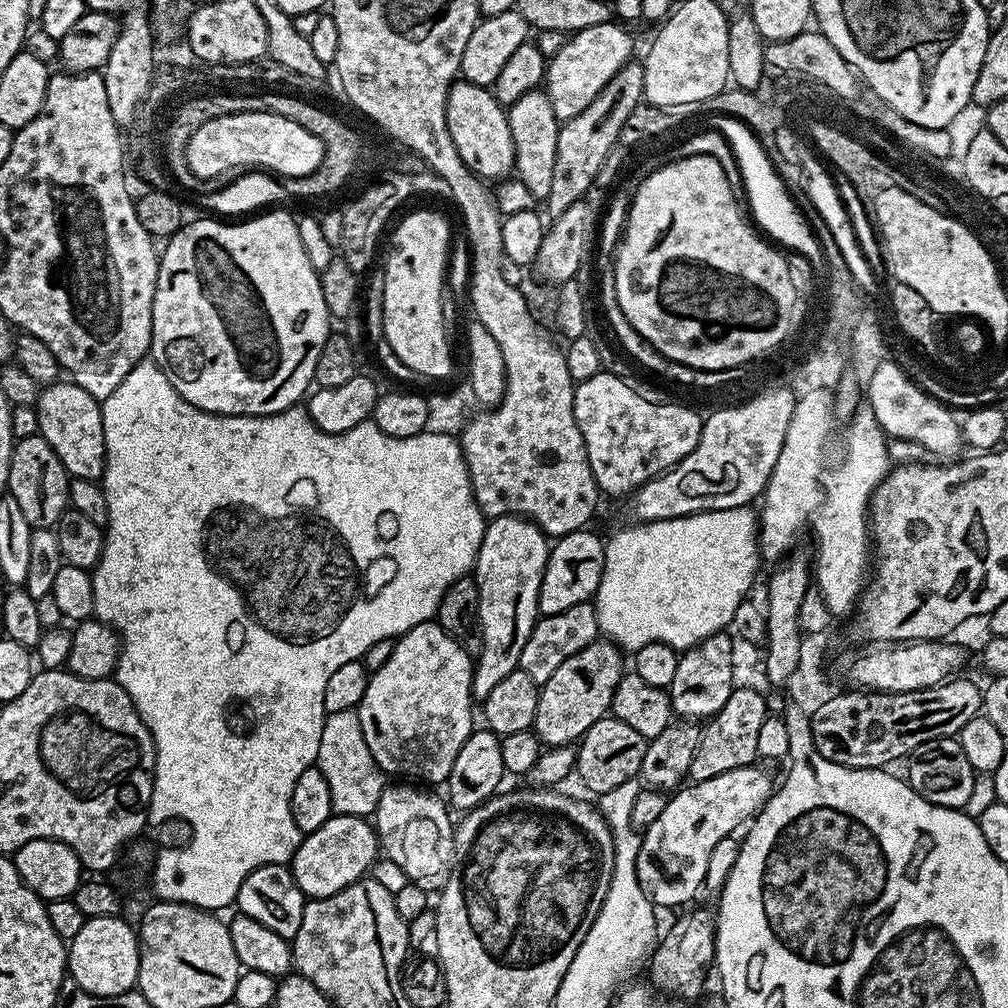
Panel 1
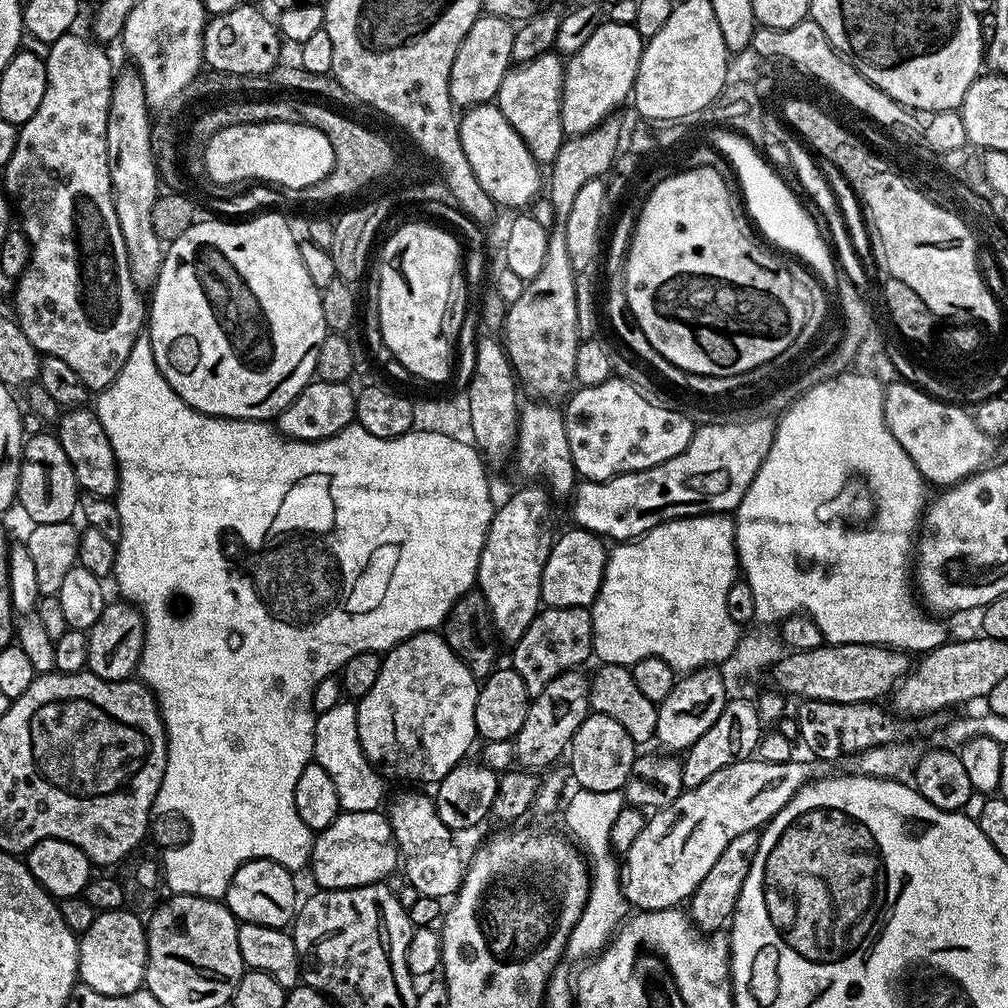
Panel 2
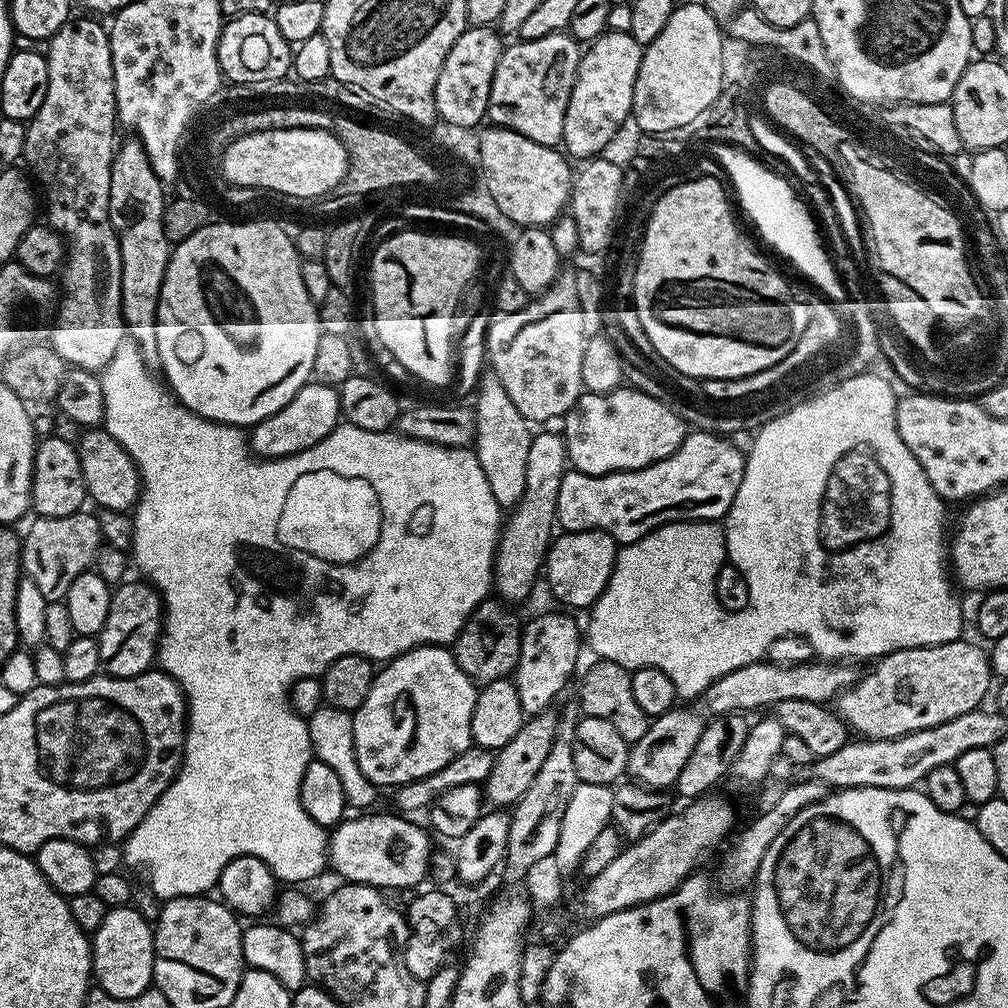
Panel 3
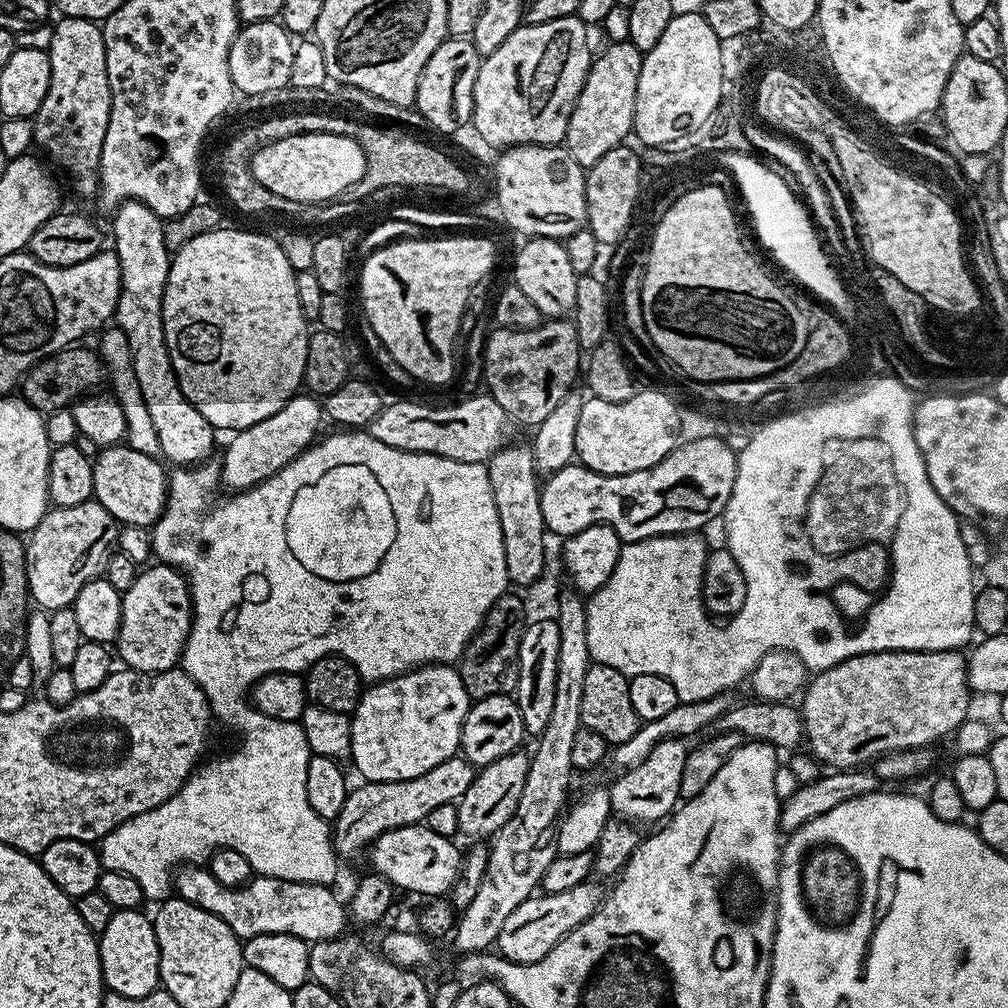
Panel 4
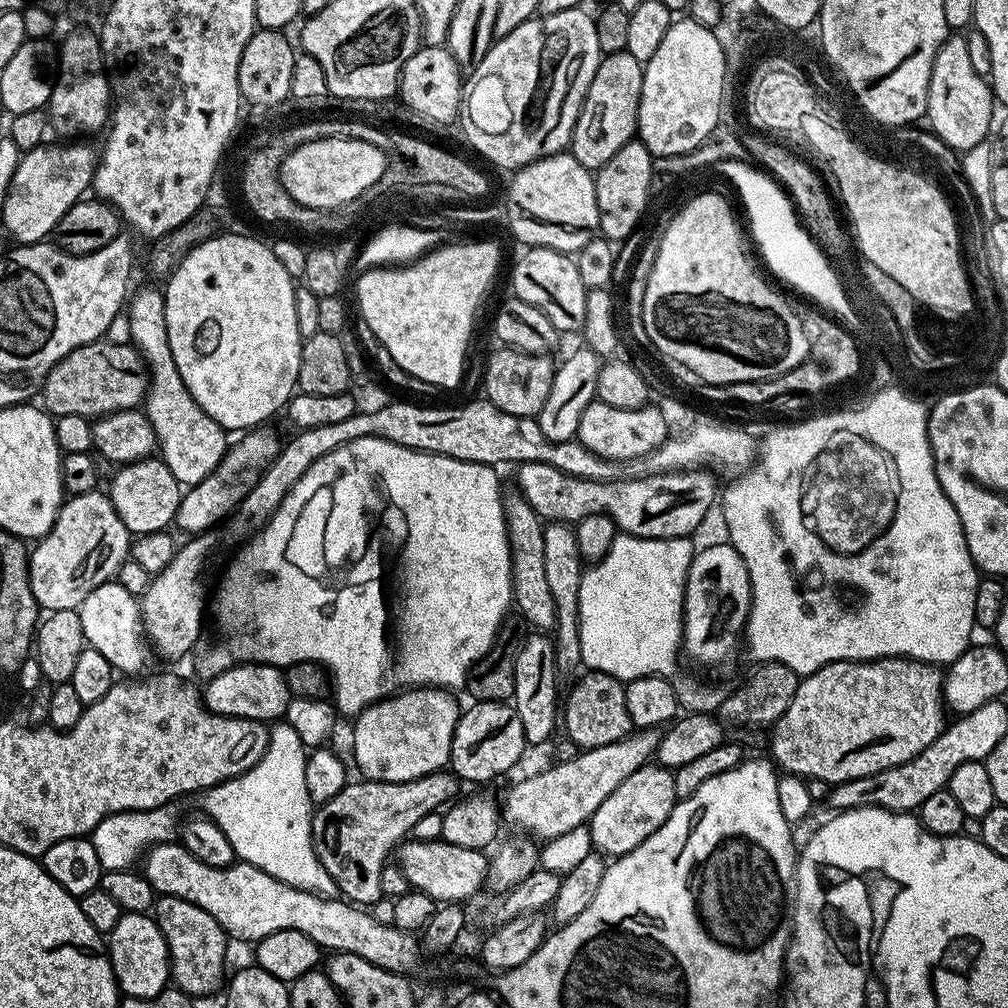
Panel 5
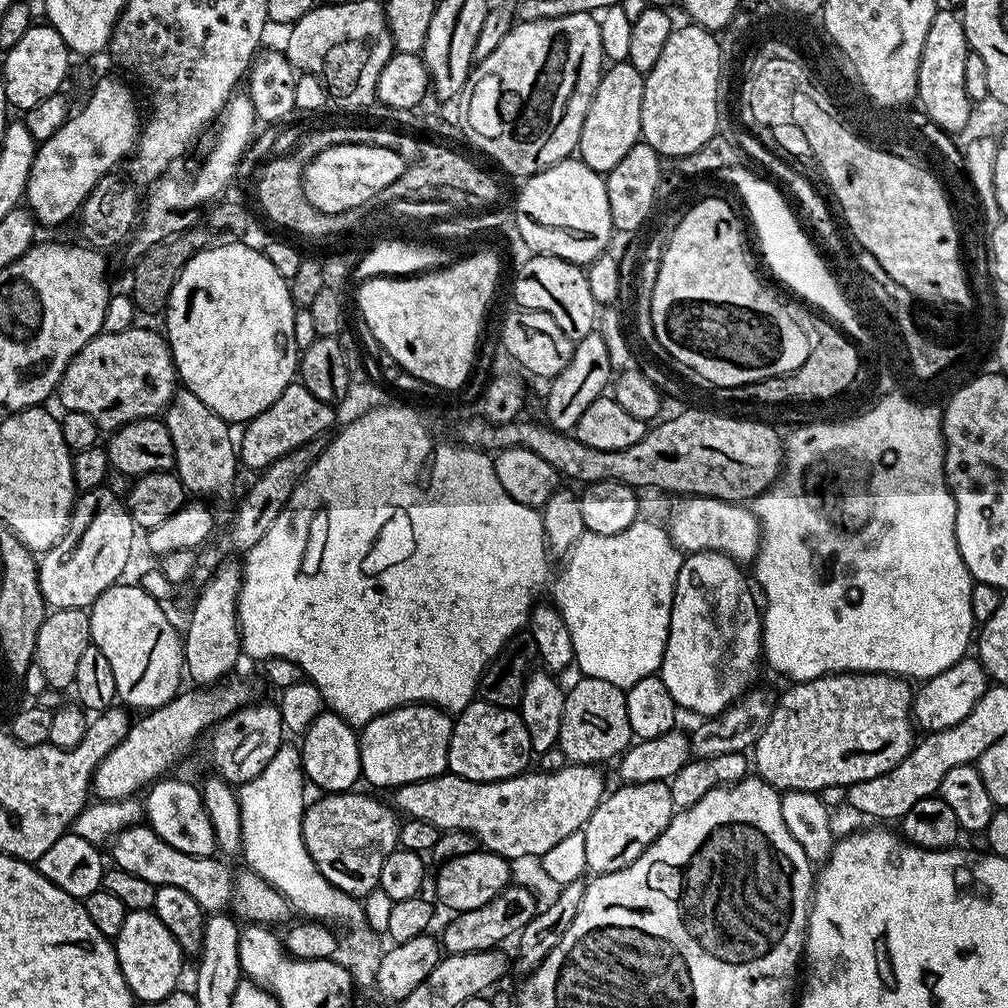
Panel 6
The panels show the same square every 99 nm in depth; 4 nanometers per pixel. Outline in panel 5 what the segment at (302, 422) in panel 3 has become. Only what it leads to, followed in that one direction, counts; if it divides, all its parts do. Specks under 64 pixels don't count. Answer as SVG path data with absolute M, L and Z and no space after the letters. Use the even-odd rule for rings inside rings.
M257 426L245 431L240 441L229 443L222 462L202 478L202 482L191 485L181 495L180 505L176 511L175 527L180 527L184 534L199 534L223 525L236 511L236 507L254 490L258 478L278 455L282 447L282 436L272 426ZM221 523L221 524L220 524ZM220 524L220 525L216 525Z

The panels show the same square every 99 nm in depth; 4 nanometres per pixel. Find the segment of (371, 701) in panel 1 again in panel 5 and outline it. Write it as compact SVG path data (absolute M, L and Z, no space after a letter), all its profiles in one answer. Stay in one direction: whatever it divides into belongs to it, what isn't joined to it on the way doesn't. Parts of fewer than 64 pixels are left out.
M409 688L401 690L391 696L385 696L376 704L372 704L369 708L365 708L359 716L355 717L352 728L352 756L356 759L356 764L360 767L359 775L365 780L381 780L382 782L410 782L422 778L431 772L441 771L452 759L452 739L454 738L454 730L456 723L459 722L462 715L461 705L456 705L456 700L451 691L443 688Z

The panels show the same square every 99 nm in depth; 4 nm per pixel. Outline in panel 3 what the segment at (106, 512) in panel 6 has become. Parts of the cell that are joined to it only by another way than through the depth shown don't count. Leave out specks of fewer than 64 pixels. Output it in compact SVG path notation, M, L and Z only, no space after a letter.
M88 510L70 514L66 518L33 519L28 533L22 536L22 572L27 579L42 590L42 598L49 602L63 600L70 590L70 582L78 578L78 574L89 571L95 565L96 555L102 543L100 523Z

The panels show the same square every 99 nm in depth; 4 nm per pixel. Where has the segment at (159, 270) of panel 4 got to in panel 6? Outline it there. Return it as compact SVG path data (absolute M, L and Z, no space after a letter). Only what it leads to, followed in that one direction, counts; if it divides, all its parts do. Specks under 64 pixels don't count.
M178 390L173 394L172 401L168 403L162 419L164 425L170 430L170 438L174 441L174 454L176 455L176 467L174 469L180 481L184 483L185 493L196 498L208 498L204 496L216 496L224 492L236 480L236 468L238 469L238 448L234 443L234 432L230 429L229 421L223 420L214 410L206 406L195 394L187 390Z

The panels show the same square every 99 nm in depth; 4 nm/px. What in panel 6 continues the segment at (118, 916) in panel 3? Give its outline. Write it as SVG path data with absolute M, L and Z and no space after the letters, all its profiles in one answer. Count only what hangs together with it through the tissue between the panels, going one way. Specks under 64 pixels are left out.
M155 911L129 912L122 925L122 934L114 938L118 966L128 983L133 997L145 1005L158 1002L177 991L180 971L184 968L186 954L178 946L174 934L156 917Z

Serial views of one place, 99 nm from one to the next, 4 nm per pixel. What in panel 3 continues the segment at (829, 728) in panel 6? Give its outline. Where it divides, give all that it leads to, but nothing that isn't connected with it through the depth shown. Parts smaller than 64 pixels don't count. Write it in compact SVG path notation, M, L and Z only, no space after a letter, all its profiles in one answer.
M967 638L888 652L875 663L876 668L865 676L863 673L834 701L835 711L849 729L857 737L869 740L889 740L930 726L942 726L942 722L950 722L958 714L977 711L987 696L989 699L993 687L989 653Z

